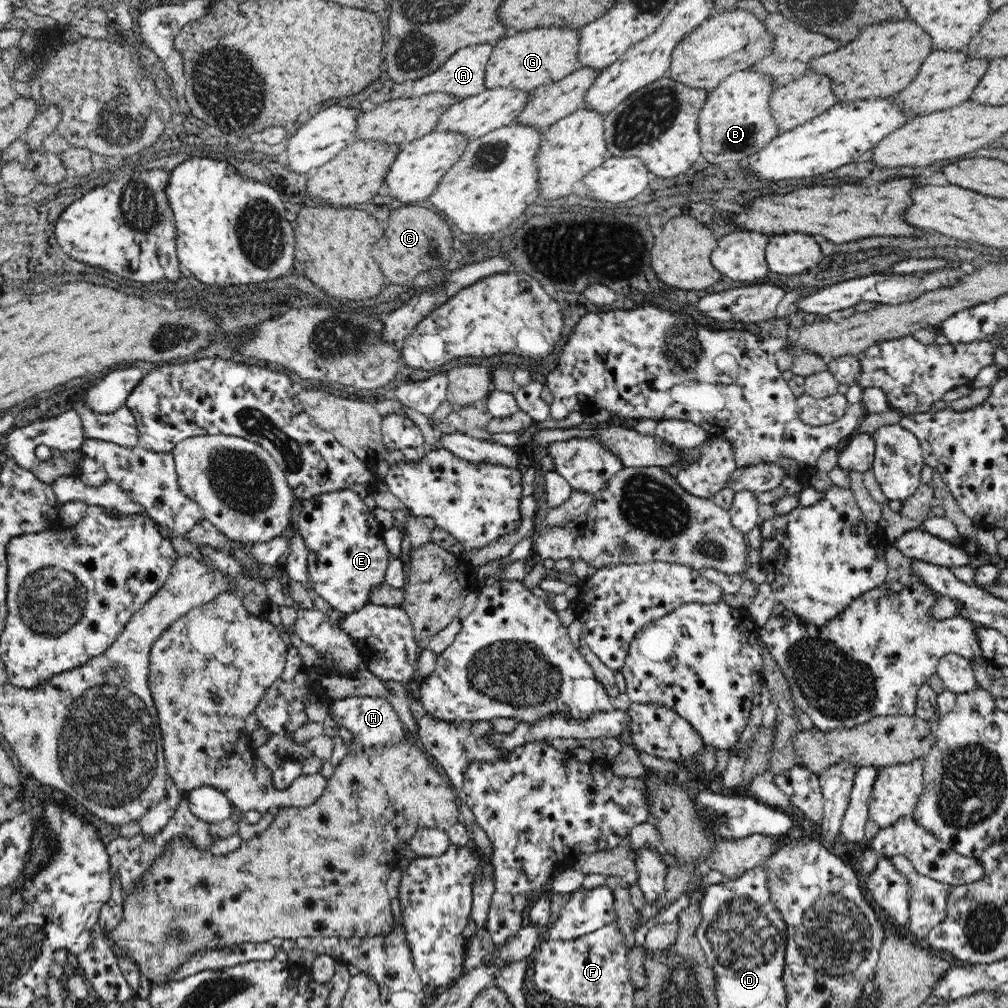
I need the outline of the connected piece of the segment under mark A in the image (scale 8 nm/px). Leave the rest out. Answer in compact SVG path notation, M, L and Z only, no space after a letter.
M470 45L462 48L453 54L442 64L442 67L436 72L429 74L425 78L419 79L415 83L414 97L430 95L436 92L444 92L444 95L450 95L454 99L462 101L463 99L477 96L484 92L484 73L491 53L492 46Z

